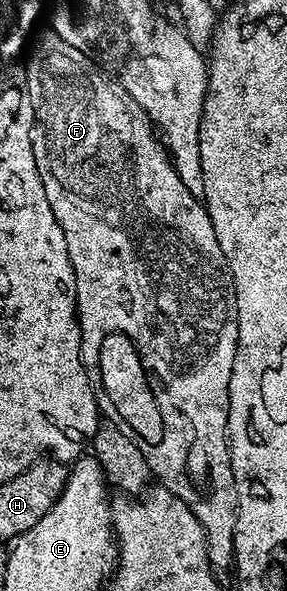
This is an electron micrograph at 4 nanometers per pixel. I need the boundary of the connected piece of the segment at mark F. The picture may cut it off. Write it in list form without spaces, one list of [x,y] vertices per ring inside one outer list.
[[[46,29],[46,32],[39,37],[34,43],[34,48],[30,51],[30,60],[25,60],[26,68],[26,92],[32,101],[32,109],[34,110],[34,156],[36,157],[36,169],[40,173],[40,181],[44,181],[44,197],[48,197],[48,205],[52,205],[52,213],[56,213],[56,221],[60,221],[60,229],[64,229],[64,241],[68,241],[68,257],[72,261],[72,269],[76,277],[76,301],[78,302],[78,328],[82,334],[82,364],[86,367],[88,373],[88,381],[94,390],[94,396],[98,402],[99,412],[103,416],[106,415],[113,426],[120,429],[120,433],[124,433],[124,437],[128,437],[128,441],[132,441],[132,445],[136,445],[136,449],[140,449],[140,453],[144,453],[144,461],[148,461],[150,466],[151,476],[161,486],[180,501],[184,501],[190,506],[190,512],[196,517],[196,521],[200,521],[200,525],[206,534],[206,544],[208,545],[208,561],[215,572],[223,573],[222,571],[230,571],[234,566],[234,530],[236,529],[236,517],[238,516],[238,494],[236,493],[236,481],[232,473],[232,461],[230,460],[230,436],[226,430],[228,425],[228,413],[230,412],[230,382],[232,381],[232,361],[236,357],[236,349],[238,348],[238,314],[236,313],[236,293],[234,292],[234,282],[232,281],[232,273],[228,261],[224,257],[224,249],[220,249],[220,241],[216,241],[216,229],[212,225],[212,221],[206,212],[205,202],[199,196],[193,195],[192,192],[184,185],[184,181],[180,181],[180,177],[176,177],[176,169],[172,165],[170,155],[166,152],[162,145],[161,138],[156,134],[156,128],[150,122],[149,117],[144,113],[144,109],[140,109],[140,105],[136,105],[136,101],[132,101],[132,97],[128,97],[128,93],[116,82],[103,68],[99,67],[90,56],[84,54],[80,49],[76,49],[72,45],[68,45],[68,41],[64,41],[64,37],[54,34],[53,30]]]

